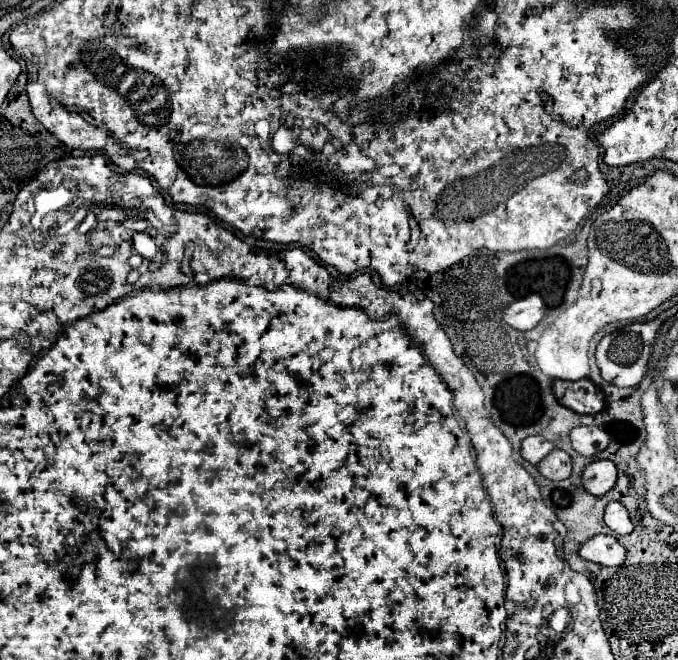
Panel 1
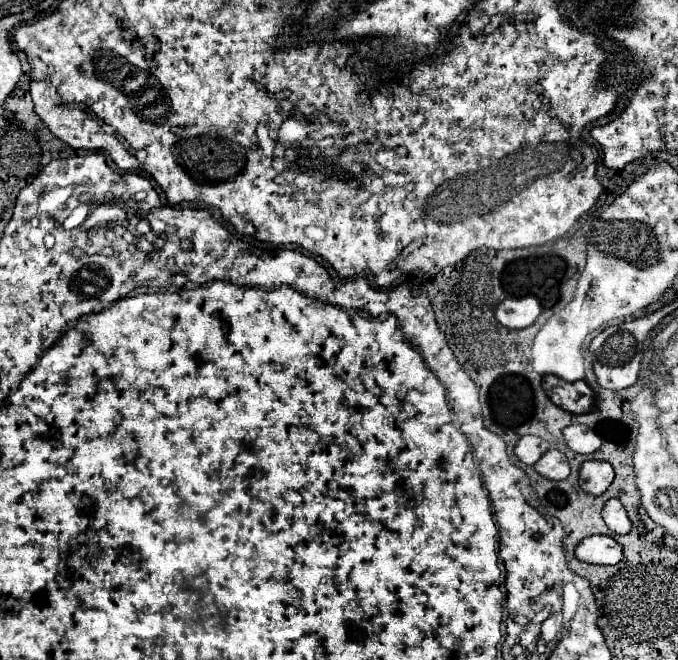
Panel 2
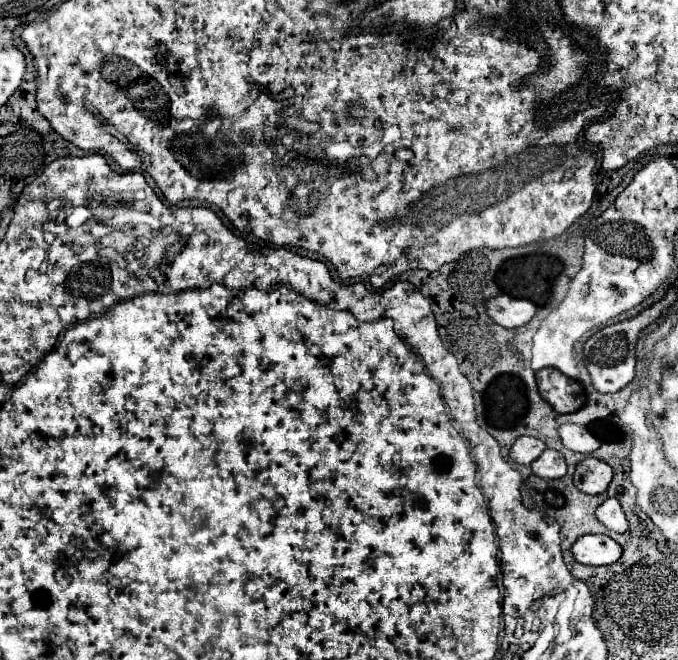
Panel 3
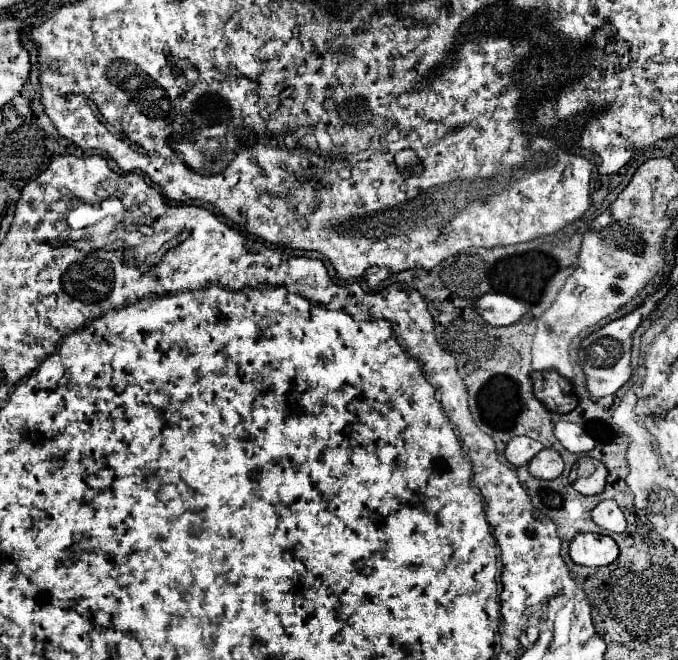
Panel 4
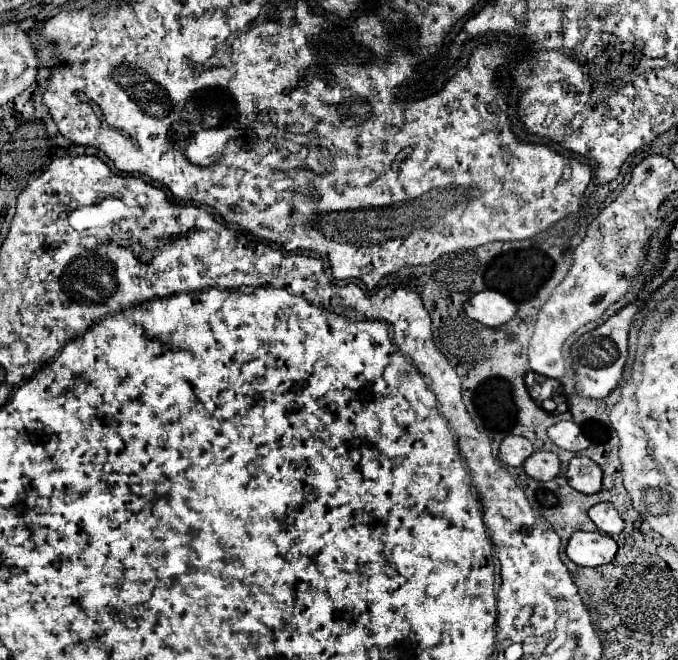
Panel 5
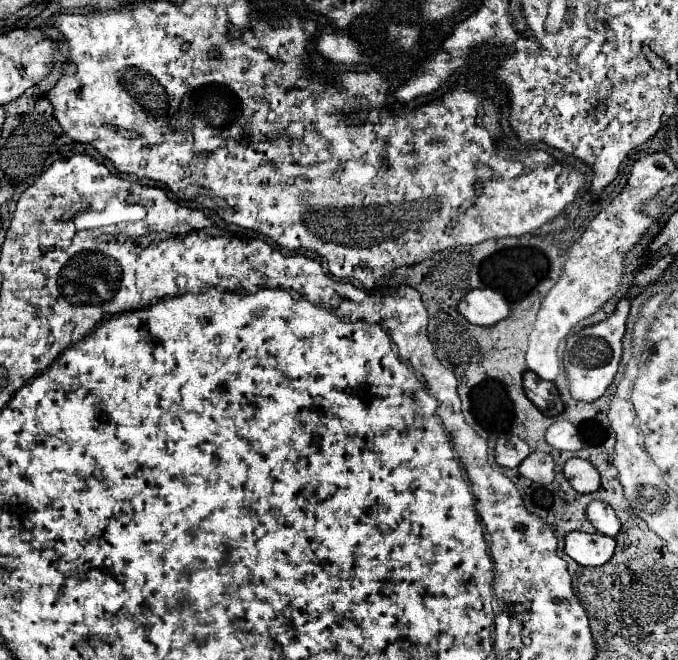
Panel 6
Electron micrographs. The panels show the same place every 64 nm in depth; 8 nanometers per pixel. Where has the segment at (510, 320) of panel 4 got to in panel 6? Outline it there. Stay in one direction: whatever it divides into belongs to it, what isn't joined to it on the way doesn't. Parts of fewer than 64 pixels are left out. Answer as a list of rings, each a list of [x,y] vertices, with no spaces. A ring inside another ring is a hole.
[[[492,288],[468,292],[460,300],[458,310],[468,322],[478,324],[478,326],[494,326],[500,320],[508,318],[512,312],[506,298],[498,290],[492,290]]]

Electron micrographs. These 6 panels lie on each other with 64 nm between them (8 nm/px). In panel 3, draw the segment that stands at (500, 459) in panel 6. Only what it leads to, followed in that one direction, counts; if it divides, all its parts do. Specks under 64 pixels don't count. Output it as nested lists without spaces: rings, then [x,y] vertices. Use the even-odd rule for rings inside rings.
[[[520,436],[520,438],[514,442],[512,450],[510,450],[510,458],[512,458],[514,462],[518,462],[518,464],[528,466],[528,464],[532,464],[544,450],[546,450],[546,444],[544,444],[542,440],[532,438],[532,436]]]

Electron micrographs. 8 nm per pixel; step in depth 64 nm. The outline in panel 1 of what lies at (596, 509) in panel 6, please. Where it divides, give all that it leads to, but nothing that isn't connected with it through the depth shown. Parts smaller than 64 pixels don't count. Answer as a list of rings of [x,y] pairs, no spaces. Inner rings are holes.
[[[610,502],[604,512],[604,522],[616,532],[616,534],[630,534],[634,530],[634,522],[628,514],[628,510],[620,502]]]

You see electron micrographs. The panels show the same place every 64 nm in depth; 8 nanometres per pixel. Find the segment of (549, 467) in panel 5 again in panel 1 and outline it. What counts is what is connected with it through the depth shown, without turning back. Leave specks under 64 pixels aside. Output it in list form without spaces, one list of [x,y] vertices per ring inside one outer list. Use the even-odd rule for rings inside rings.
[[[552,450],[540,464],[538,472],[550,480],[564,480],[572,472],[572,460],[564,450]]]

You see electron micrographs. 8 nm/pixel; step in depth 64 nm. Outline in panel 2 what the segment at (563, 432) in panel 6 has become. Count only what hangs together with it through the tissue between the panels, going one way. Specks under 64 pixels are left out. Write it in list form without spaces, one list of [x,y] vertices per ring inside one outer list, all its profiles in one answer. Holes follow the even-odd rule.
[[[572,424],[572,426],[564,428],[564,438],[566,438],[570,450],[574,450],[578,454],[594,454],[604,442],[602,436],[596,434],[592,428],[580,426],[580,424]]]

